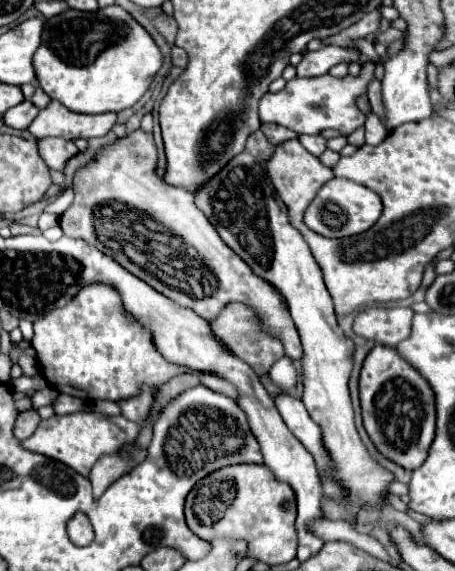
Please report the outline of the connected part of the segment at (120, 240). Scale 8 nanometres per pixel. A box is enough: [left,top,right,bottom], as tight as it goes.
[60,128,302,360]

